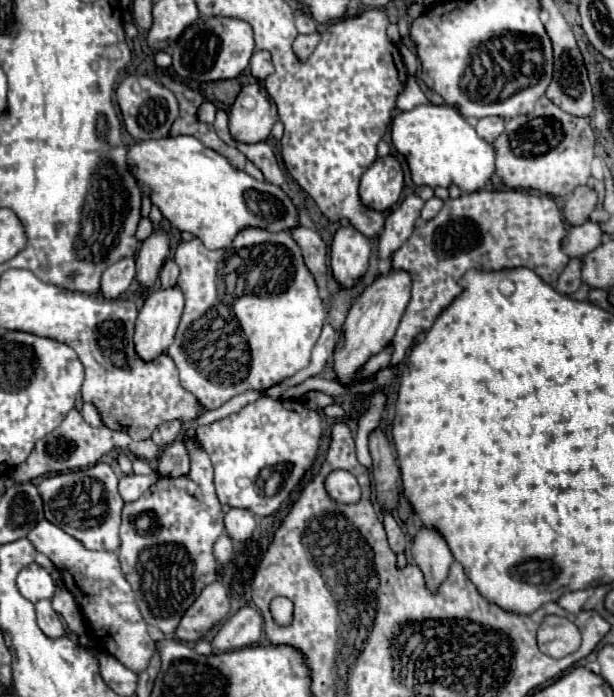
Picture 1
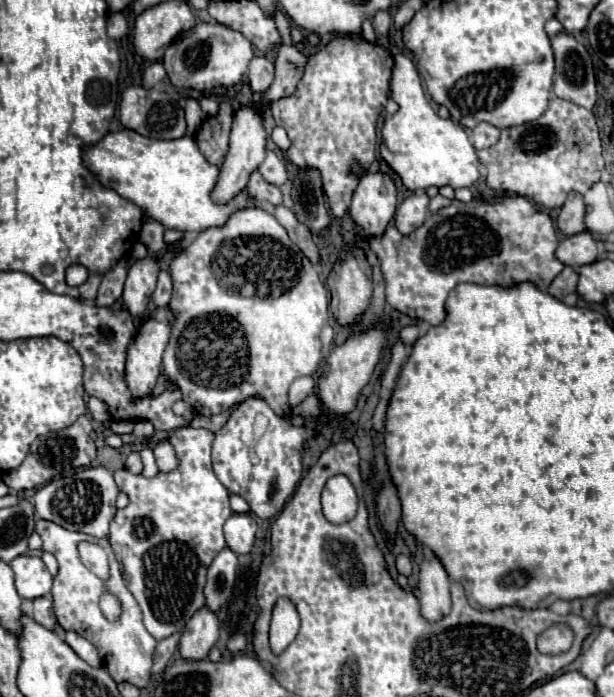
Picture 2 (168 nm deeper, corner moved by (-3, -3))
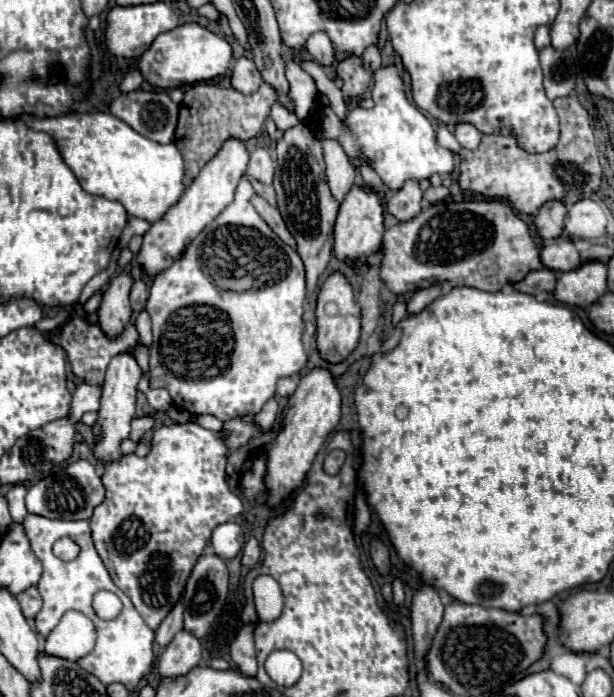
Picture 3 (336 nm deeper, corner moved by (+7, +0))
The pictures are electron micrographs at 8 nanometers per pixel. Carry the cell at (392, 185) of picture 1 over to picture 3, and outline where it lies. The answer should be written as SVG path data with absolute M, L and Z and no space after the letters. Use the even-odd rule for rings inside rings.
M352 186L340 204L340 212L334 224L334 254L338 260L352 260L356 266L366 264L368 256L380 250L384 224L382 224L382 202L376 192L364 186Z

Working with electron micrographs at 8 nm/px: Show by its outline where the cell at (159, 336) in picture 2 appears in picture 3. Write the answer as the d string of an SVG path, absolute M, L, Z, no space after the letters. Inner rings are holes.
M130 352L118 354L110 360L106 370L106 380L102 384L102 398L100 398L100 410L98 420L92 426L92 432L96 436L94 444L94 458L102 462L102 466L108 466L110 462L116 462L122 458L120 442L130 436L130 422L136 412L136 384L140 380L140 366L132 358Z

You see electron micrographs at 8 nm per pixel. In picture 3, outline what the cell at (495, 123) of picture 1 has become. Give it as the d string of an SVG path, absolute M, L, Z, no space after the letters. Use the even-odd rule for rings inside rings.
M456 124L454 136L456 136L456 140L462 144L462 148L466 148L466 150L478 148L480 138L482 138L482 134L480 134L472 124Z

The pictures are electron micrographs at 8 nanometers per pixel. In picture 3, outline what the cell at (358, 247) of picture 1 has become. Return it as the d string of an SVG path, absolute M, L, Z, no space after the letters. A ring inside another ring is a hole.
M330 274L318 292L316 308L316 346L320 350L318 354L330 364L338 364L352 354L352 350L358 344L358 338L360 338L360 308L354 302L352 286L342 274ZM326 304L334 304L334 310L328 310Z

